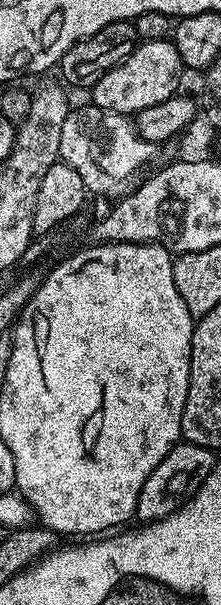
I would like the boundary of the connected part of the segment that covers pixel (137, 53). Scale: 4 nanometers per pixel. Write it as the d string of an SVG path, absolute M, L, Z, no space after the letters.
M168 39L141 42L119 64L109 68L93 84L90 88L91 102L107 111L135 117L141 111L150 109L150 105L158 105L158 101L166 101L170 96L177 94L180 71L182 72L182 64L175 42Z

